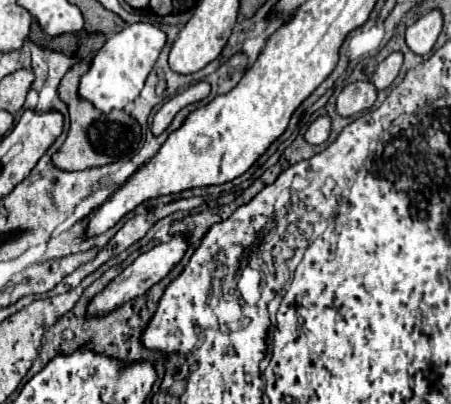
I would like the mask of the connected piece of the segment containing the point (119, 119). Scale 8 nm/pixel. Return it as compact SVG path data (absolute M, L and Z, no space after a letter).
M86 63L74 65L64 75L64 79L60 81L60 87L58 87L58 95L68 105L68 111L70 111L68 137L62 143L60 151L56 151L52 155L52 163L62 171L80 171L80 169L90 169L90 167L114 163L120 157L124 157L130 149L134 149L134 143L140 145L140 139L142 139L140 125L124 111L114 111L110 115L104 115L104 113L96 111L88 101L78 97L78 81L86 71L88 71Z

